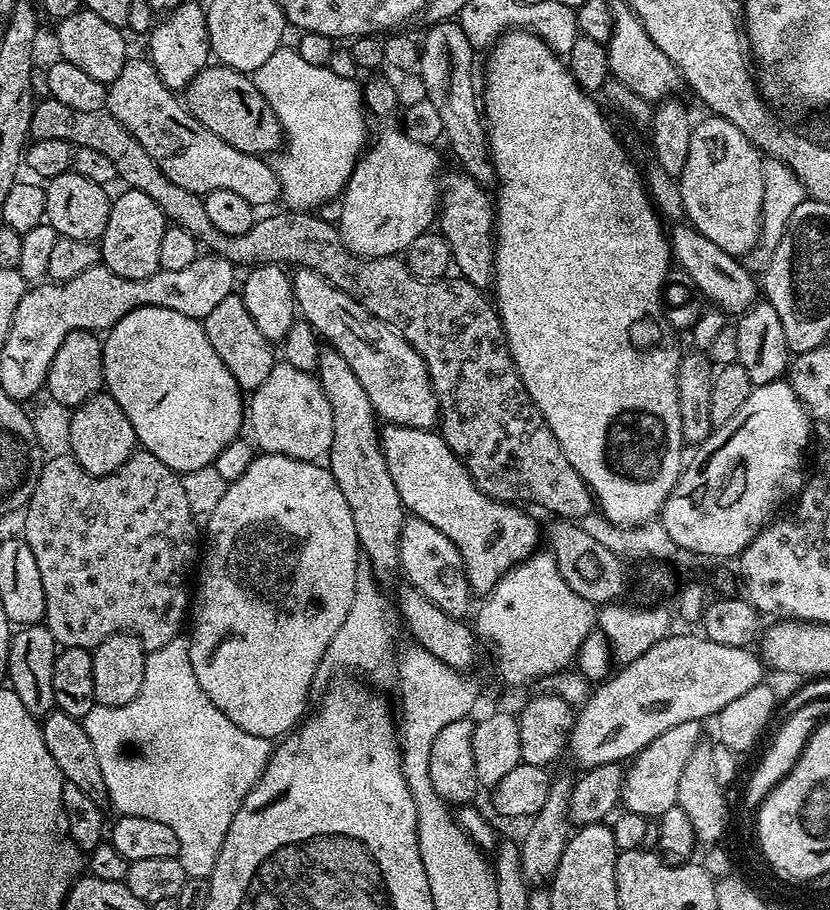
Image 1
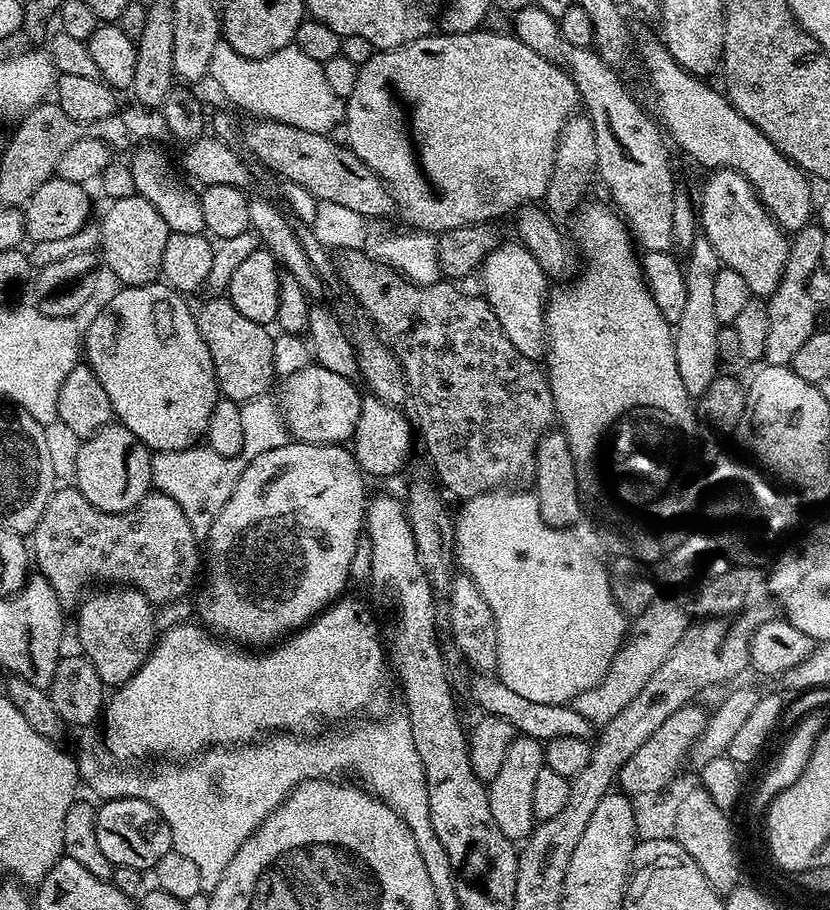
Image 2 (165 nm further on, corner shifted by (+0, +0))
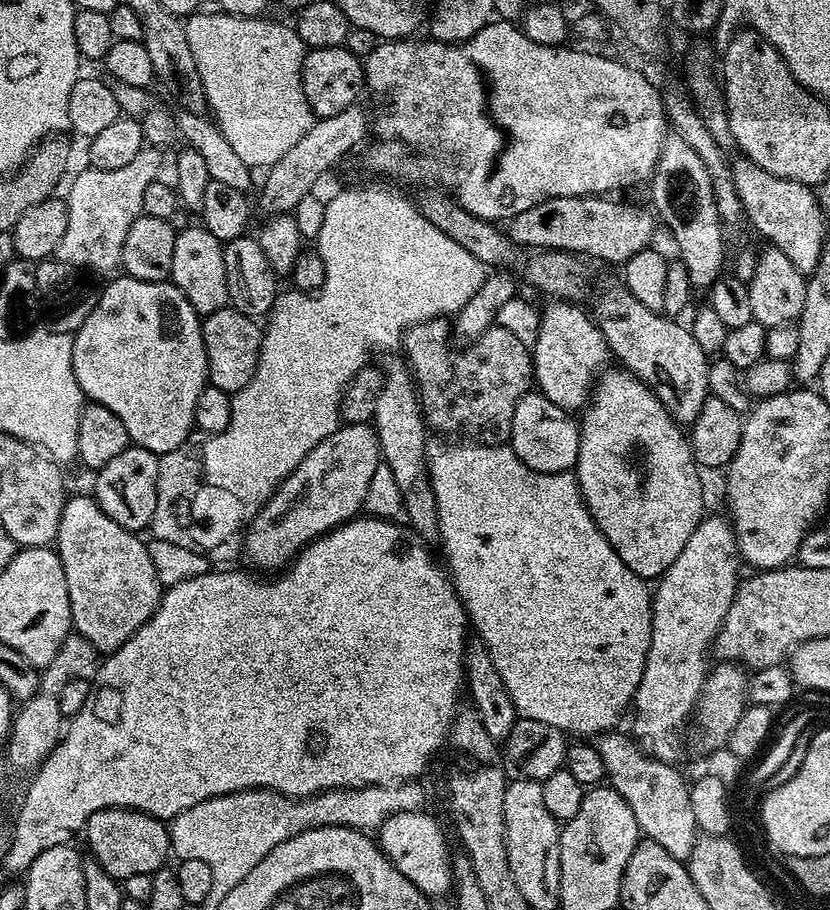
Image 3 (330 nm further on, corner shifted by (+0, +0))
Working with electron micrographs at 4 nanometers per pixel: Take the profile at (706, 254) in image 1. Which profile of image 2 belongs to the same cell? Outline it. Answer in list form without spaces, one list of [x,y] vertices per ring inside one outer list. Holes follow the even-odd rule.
[[[530,2],[511,20],[511,31],[523,44],[530,46],[534,54],[542,54],[546,62],[554,62],[554,66],[564,69],[574,82],[583,111],[594,126],[595,145],[598,146],[596,171],[599,179],[604,179],[612,195],[611,203],[627,224],[633,241],[639,247],[641,244],[644,252],[672,252],[677,187],[672,182],[672,164],[668,161],[670,144],[657,121],[644,113],[616,73],[619,71],[607,64],[595,47],[574,46],[562,38],[557,17],[546,14],[546,10]]]

